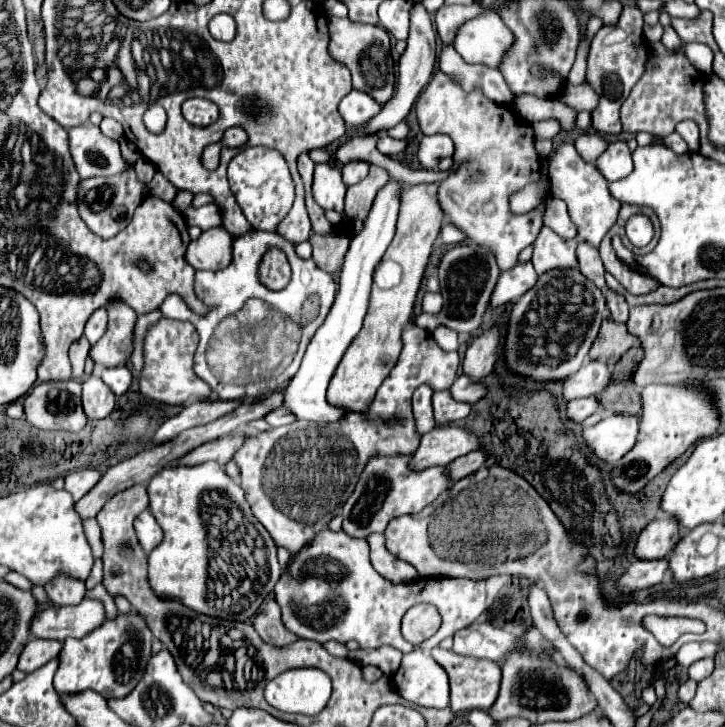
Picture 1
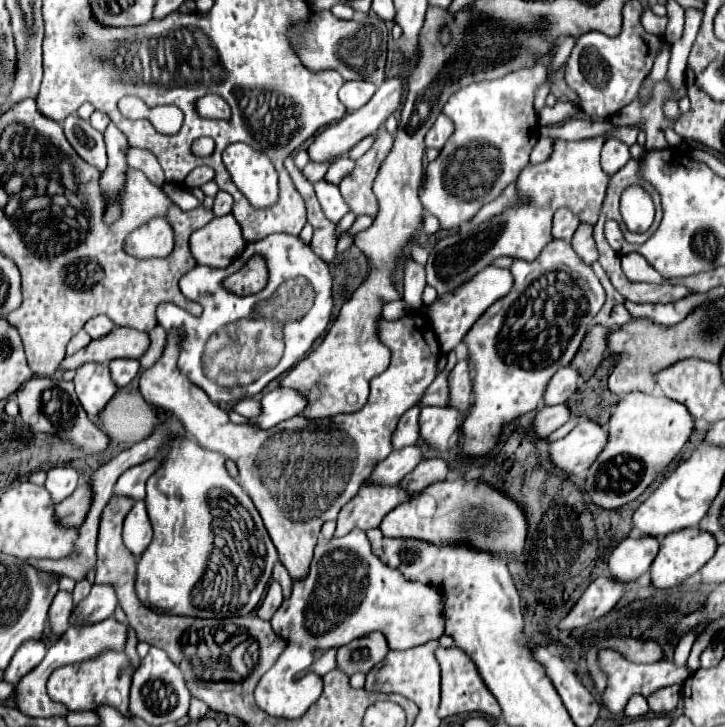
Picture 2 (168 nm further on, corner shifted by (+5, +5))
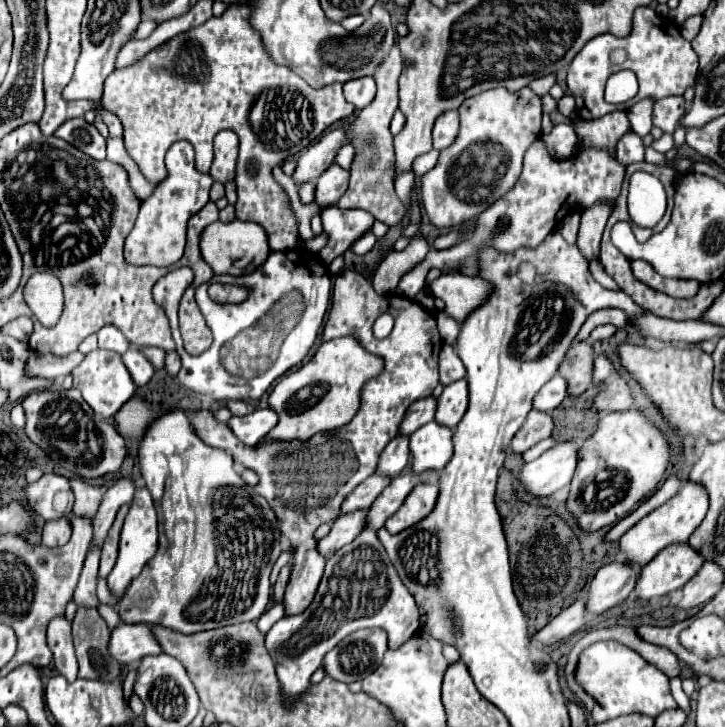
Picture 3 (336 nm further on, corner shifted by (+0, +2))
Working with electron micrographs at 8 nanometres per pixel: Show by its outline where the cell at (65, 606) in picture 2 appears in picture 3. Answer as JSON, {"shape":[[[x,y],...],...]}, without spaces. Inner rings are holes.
{"shape":[[[65,616],[53,618],[49,622],[47,644],[53,652],[55,670],[71,682],[77,680],[77,658],[75,658],[73,640],[71,640],[71,624],[65,620]]]}

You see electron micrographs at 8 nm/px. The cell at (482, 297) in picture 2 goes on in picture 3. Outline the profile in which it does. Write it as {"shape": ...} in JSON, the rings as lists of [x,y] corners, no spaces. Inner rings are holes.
{"shape":[[[443,274],[437,280],[425,284],[433,296],[445,302],[445,312],[457,322],[463,322],[469,312],[481,306],[491,294],[491,284],[477,276]]]}

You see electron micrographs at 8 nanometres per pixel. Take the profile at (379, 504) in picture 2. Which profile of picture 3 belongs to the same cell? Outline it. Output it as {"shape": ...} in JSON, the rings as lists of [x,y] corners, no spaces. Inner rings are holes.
{"shape":[[[357,510],[357,512],[351,512],[351,514],[339,516],[333,522],[331,532],[317,542],[319,554],[323,558],[331,558],[339,548],[353,542],[355,536],[359,536],[359,532],[365,530],[365,514],[367,514],[367,510]]]}

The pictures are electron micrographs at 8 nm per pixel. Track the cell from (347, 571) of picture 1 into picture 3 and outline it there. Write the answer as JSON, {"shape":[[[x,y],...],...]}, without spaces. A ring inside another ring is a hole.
{"shape":[[[363,530],[351,544],[343,546],[327,560],[323,580],[311,606],[303,614],[279,620],[265,636],[265,646],[275,662],[287,706],[291,706],[291,698],[297,698],[311,686],[309,678],[321,666],[329,650],[347,634],[373,626],[387,632],[389,648],[397,648],[419,630],[421,622],[417,604],[391,566],[377,534],[373,530]]]}

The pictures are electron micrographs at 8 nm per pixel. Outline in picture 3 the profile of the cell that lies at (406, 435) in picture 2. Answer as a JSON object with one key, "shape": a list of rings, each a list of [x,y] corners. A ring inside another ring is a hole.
{"shape":[[[397,436],[387,444],[383,454],[379,456],[379,466],[375,474],[385,478],[395,478],[397,474],[403,472],[407,462],[409,462],[409,438]]]}

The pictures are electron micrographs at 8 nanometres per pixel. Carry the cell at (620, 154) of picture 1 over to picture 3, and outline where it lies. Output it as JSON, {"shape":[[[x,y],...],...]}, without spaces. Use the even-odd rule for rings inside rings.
{"shape":[[[627,132],[617,144],[617,160],[625,166],[629,166],[633,162],[641,162],[643,150],[645,150],[645,146],[643,146],[641,136],[637,136],[635,132]]]}

